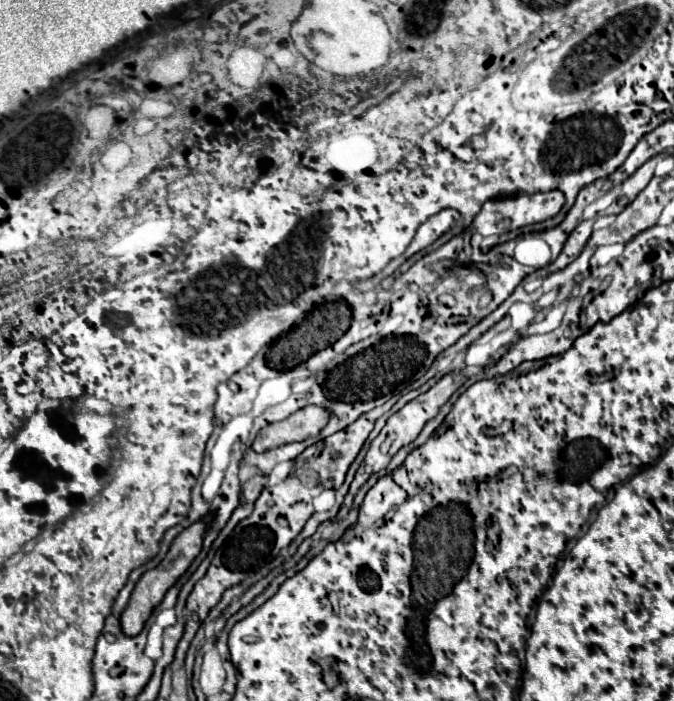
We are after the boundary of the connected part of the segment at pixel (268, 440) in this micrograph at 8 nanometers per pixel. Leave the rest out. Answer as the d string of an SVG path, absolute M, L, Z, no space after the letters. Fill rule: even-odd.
M316 405L302 407L296 413L292 413L290 417L286 417L284 421L272 423L266 429L262 429L256 435L252 449L256 453L264 453L268 449L274 449L274 447L280 447L286 443L316 437L320 433L320 429L326 425L326 421L328 421L326 409L316 407Z

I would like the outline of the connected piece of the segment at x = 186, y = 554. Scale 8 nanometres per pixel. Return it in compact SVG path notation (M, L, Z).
M198 521L198 523L190 525L188 529L184 529L184 531L174 539L170 551L168 551L166 557L160 561L160 565L154 567L154 569L150 569L150 571L146 571L146 573L140 577L140 581L136 583L136 587L134 587L134 591L132 591L132 597L130 597L126 609L124 609L122 617L120 617L120 627L122 627L122 633L124 633L126 637L136 637L136 635L142 631L146 619L150 617L150 613L154 611L154 607L162 601L164 593L166 593L166 591L184 575L184 571L190 567L192 559L194 559L194 557L200 553L200 549L202 549L202 535L204 535L204 529L206 529L206 523L204 523L204 521Z

